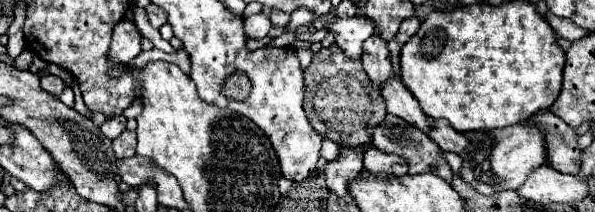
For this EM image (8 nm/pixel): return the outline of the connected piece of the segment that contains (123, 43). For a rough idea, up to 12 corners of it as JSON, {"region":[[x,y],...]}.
{"region":[[129,20],[115,24],[107,56],[129,64],[141,52],[141,34]]}

